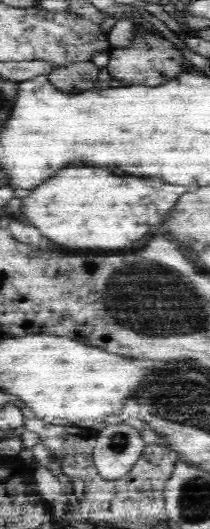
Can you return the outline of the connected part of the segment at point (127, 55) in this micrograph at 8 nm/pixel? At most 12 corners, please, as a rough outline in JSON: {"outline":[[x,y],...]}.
{"outline":[[135,28],[127,48],[114,48],[114,84],[156,86],[180,70],[180,48]]}

